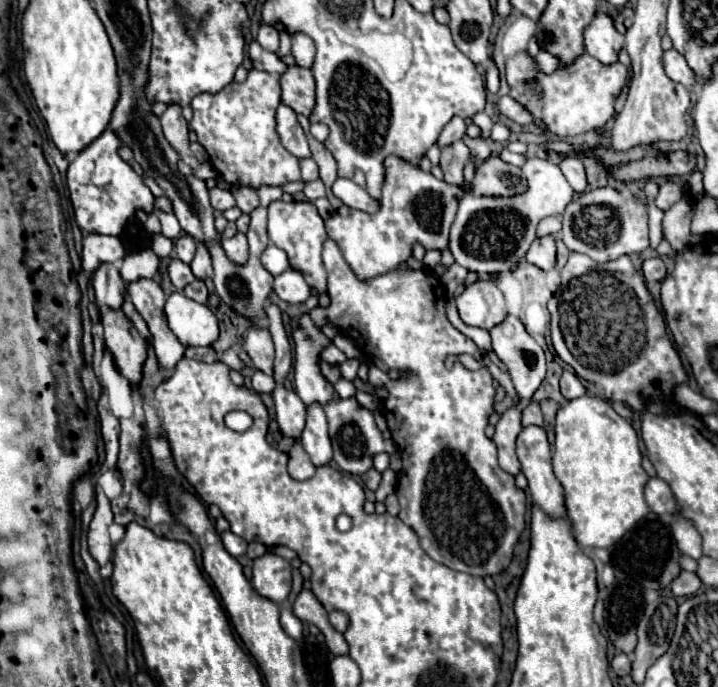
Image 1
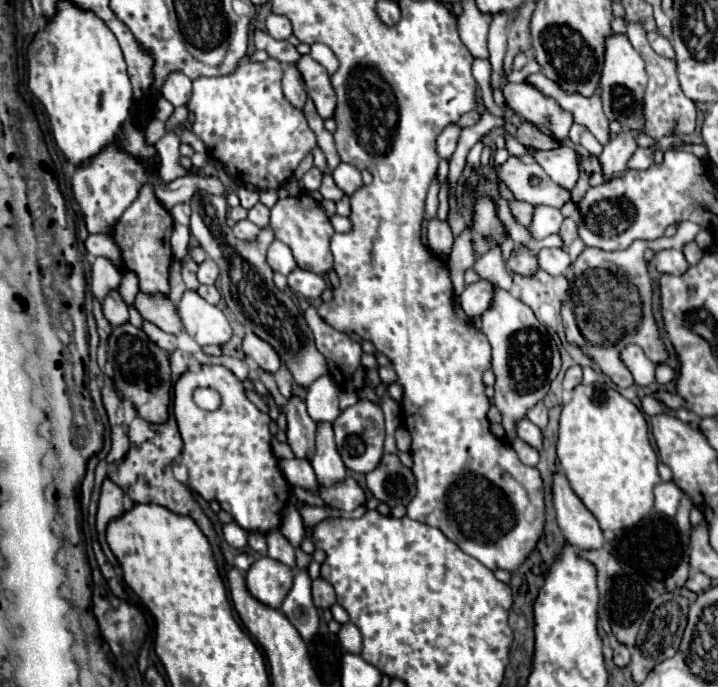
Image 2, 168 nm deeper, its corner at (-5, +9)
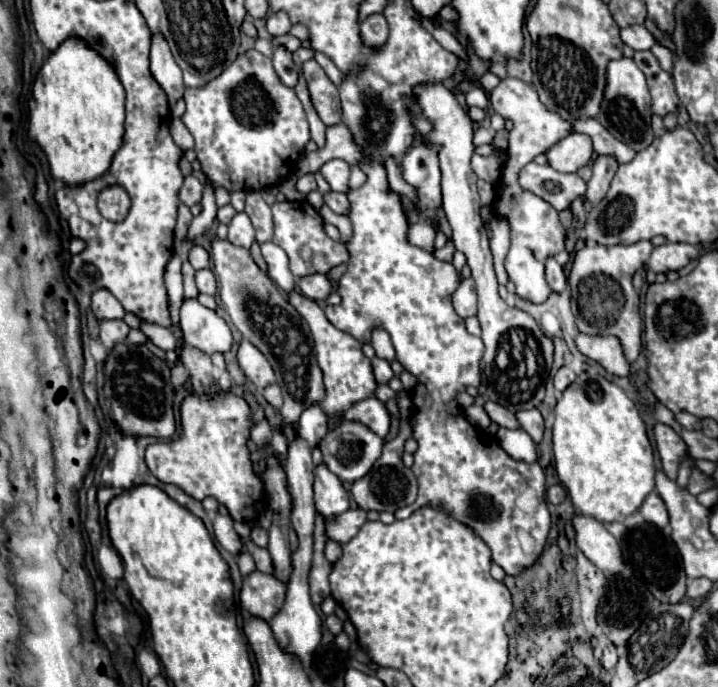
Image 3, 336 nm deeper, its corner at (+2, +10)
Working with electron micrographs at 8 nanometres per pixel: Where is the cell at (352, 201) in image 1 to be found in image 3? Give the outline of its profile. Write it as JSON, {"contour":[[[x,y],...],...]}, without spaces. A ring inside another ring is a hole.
{"contour":[[[329,160],[321,166],[323,178],[329,182],[331,190],[335,192],[345,192],[349,188],[349,164],[341,160]]]}

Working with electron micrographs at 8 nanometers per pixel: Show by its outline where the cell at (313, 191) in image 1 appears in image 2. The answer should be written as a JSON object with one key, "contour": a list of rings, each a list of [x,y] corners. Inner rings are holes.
{"contour":[[[330,173],[324,175],[324,179],[322,179],[322,187],[320,187],[320,193],[322,193],[324,199],[330,199],[330,201],[334,201],[334,203],[338,203],[338,201],[344,197],[344,191],[340,191],[340,189],[336,187],[336,183],[334,183],[334,179],[332,179]]]}

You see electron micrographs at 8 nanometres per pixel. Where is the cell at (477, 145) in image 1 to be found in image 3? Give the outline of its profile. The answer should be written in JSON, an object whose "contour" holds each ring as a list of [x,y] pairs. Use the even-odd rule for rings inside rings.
{"contour":[[[473,154],[473,158],[471,158],[471,168],[473,168],[473,172],[479,176],[479,178],[483,178],[483,180],[487,180],[487,182],[497,182],[499,180],[499,176],[501,176],[501,166],[499,166],[499,162],[493,158],[493,156],[479,156],[479,154]]]}

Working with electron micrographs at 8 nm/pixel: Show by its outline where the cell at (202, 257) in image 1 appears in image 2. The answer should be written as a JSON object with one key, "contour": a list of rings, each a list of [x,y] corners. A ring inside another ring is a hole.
{"contour":[[[206,259],[198,269],[198,281],[204,285],[214,285],[218,279],[218,267],[212,259]]]}

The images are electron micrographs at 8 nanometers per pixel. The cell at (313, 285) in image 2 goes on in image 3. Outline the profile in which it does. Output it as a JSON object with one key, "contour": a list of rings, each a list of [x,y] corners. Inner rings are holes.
{"contour":[[[309,274],[297,280],[297,286],[303,296],[311,300],[325,300],[331,292],[331,282],[325,274]]]}

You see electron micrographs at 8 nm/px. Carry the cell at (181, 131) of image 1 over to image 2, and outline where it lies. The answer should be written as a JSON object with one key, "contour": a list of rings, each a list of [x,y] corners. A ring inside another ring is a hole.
{"contour":[[[172,71],[168,73],[164,85],[162,85],[162,97],[168,99],[174,107],[180,107],[180,105],[186,105],[188,99],[190,99],[190,93],[192,93],[192,81],[180,73],[180,71]]]}

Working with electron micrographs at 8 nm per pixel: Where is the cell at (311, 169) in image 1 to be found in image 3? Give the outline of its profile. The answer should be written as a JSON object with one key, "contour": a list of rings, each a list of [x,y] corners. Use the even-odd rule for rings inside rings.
{"contour":[[[313,174],[301,176],[301,178],[297,180],[297,190],[303,192],[303,194],[307,194],[307,192],[311,192],[311,190],[317,190],[317,182],[315,182]]]}

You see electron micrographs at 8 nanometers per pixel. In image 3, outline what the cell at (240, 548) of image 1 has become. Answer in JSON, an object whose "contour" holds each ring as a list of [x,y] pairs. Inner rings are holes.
{"contour":[[[217,516],[215,522],[213,522],[213,528],[215,528],[215,538],[219,540],[219,544],[225,550],[229,550],[233,556],[237,556],[243,548],[243,540],[235,532],[231,516]]]}

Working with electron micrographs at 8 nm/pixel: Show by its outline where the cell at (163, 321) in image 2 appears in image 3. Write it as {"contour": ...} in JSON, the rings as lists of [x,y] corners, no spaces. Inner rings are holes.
{"contour":[[[141,322],[141,330],[145,332],[145,336],[149,340],[153,340],[157,346],[161,346],[165,350],[171,350],[173,344],[175,344],[175,338],[173,338],[173,334],[171,334],[169,328],[153,326],[153,322]]]}

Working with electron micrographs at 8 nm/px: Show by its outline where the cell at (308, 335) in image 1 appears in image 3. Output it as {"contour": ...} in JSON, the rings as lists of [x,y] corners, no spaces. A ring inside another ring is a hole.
{"contour":[[[315,402],[313,406],[309,406],[309,410],[303,410],[299,418],[299,432],[311,448],[315,448],[319,440],[327,434],[327,414],[321,402]]]}

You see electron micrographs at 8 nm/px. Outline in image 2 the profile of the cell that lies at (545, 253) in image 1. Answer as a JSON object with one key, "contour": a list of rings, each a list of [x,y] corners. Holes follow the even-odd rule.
{"contour":[[[540,249],[538,263],[540,263],[540,269],[544,269],[548,275],[560,277],[560,275],[566,275],[572,261],[568,253],[564,253],[562,249]]]}

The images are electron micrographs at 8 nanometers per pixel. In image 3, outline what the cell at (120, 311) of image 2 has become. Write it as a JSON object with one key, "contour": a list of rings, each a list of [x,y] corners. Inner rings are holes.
{"contour":[[[105,320],[101,322],[101,340],[107,346],[107,350],[111,350],[117,342],[123,342],[127,338],[129,326],[123,320]]]}

